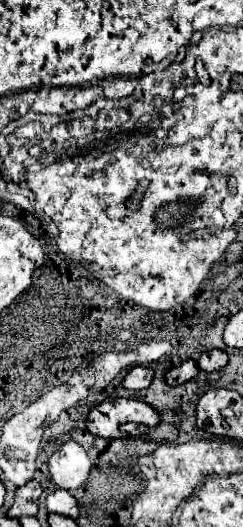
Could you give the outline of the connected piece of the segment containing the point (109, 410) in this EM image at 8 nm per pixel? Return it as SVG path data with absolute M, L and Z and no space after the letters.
M113 399L103 401L95 409L91 409L87 419L87 429L103 439L119 439L125 437L119 431L119 423L133 421L147 427L157 427L161 423L161 413L149 403L137 399Z

